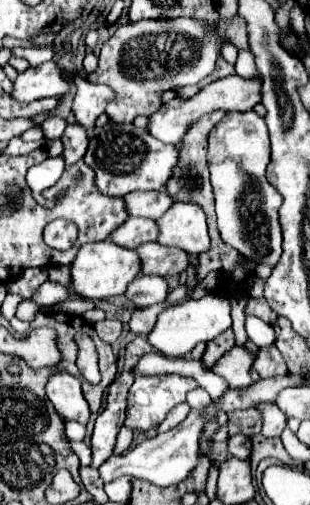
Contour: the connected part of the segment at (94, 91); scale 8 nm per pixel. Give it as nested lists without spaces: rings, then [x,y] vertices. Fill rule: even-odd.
[[[83,75],[75,77],[77,97],[73,103],[73,115],[79,125],[85,129],[93,129],[99,115],[103,115],[105,105],[115,97],[115,93],[107,85],[93,85]]]

